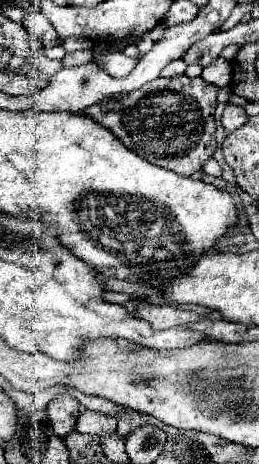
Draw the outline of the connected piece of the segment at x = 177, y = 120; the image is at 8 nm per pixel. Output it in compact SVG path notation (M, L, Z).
M174 76L174 78L156 78L146 86L116 98L106 98L82 110L82 114L94 118L94 122L106 126L124 146L130 142L190 142L182 154L150 154L150 150L138 150L138 156L158 164L162 168L170 168L182 176L192 176L200 172L204 162L214 154L214 108L216 108L216 92L214 84L206 80Z

